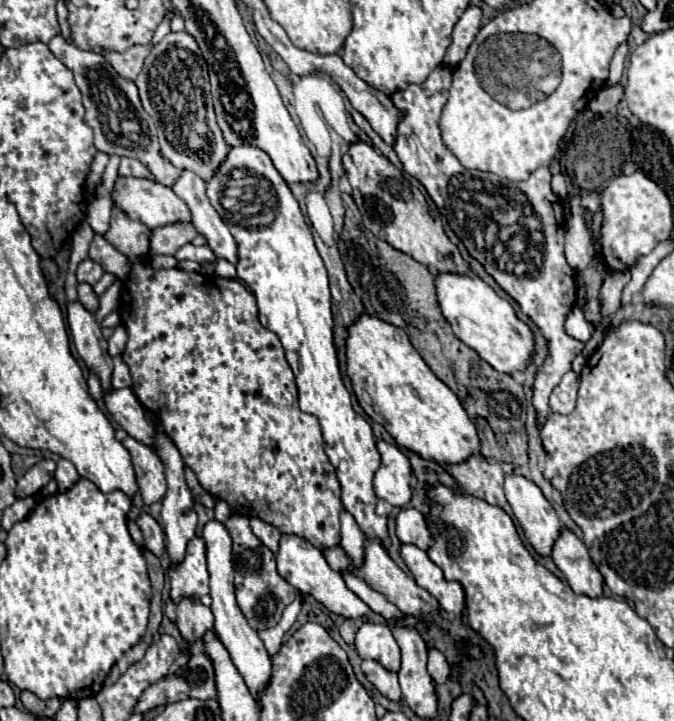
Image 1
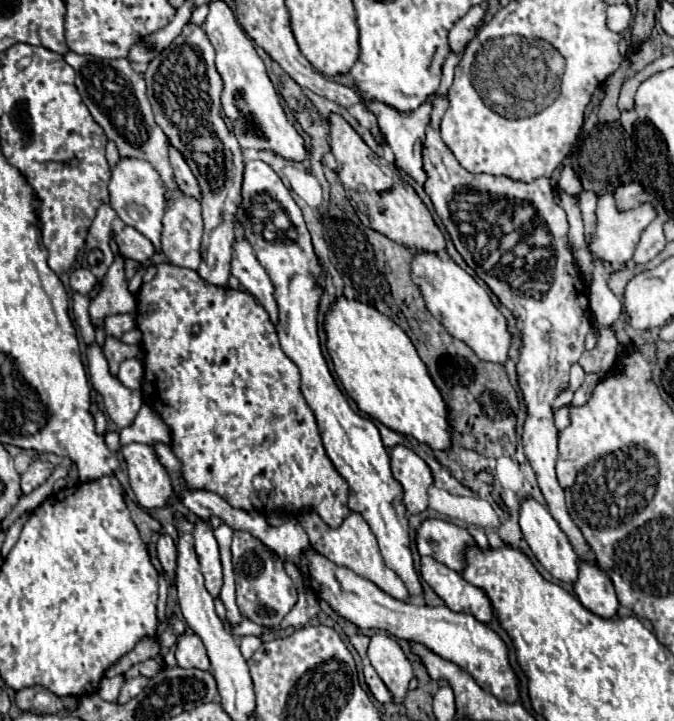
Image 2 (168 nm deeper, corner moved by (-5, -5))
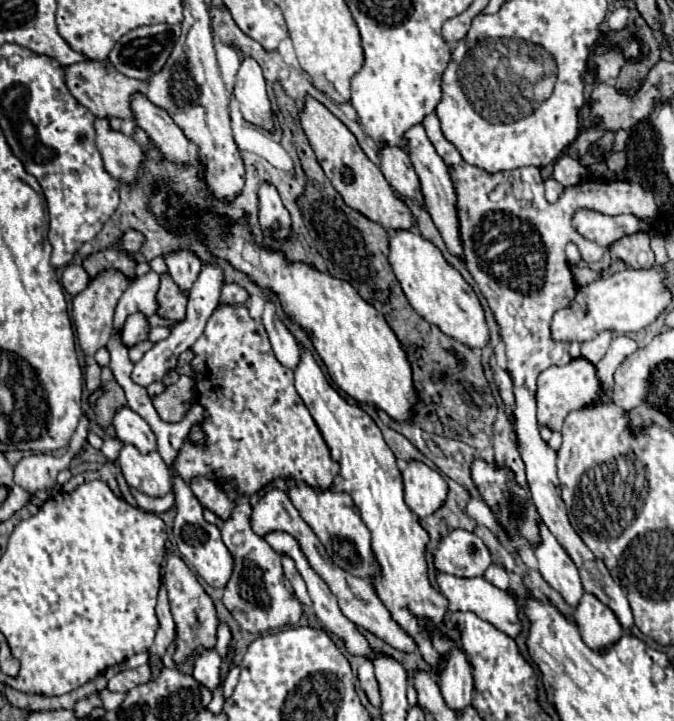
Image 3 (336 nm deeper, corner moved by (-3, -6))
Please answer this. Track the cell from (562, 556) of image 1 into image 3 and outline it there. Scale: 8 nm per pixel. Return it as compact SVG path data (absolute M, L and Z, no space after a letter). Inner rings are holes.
M583 594L575 610L575 622L581 630L583 642L593 650L607 648L623 636L623 626L613 610L609 610L599 598L593 598L593 594Z

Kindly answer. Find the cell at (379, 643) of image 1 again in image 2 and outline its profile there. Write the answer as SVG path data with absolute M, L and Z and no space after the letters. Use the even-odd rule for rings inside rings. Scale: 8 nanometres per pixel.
M375 635L371 637L367 657L371 665L375 667L377 675L381 677L381 681L391 691L393 701L403 703L409 681L413 679L413 669L411 669L409 659L401 651L399 643L385 635Z

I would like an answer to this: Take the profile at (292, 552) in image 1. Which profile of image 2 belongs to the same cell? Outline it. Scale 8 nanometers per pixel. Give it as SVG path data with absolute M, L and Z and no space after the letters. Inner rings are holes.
M307 551L303 553L303 571L311 575L311 587L319 589L319 597L325 599L343 619L349 619L361 629L385 629L395 637L407 641L423 641L429 649L435 649L443 659L457 663L467 669L467 673L475 679L475 683L505 703L519 703L519 679L509 665L509 649L507 643L485 623L477 621L469 613L455 613L446 605L432 607L426 605L424 597L413 597L409 603L399 601L387 593L383 593L371 581L363 581L363 577L355 577L349 569L327 561L327 557Z

